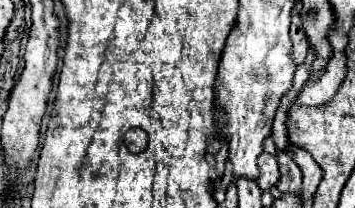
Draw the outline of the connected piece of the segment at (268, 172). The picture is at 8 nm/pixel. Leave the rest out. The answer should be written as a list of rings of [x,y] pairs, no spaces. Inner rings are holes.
[[[262,153],[258,157],[258,167],[260,167],[260,177],[258,177],[258,187],[262,191],[270,191],[278,179],[280,179],[280,173],[278,173],[278,159],[270,153]]]

